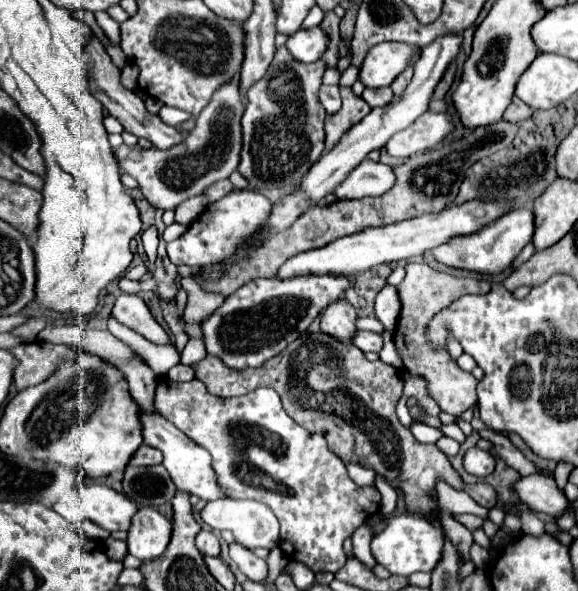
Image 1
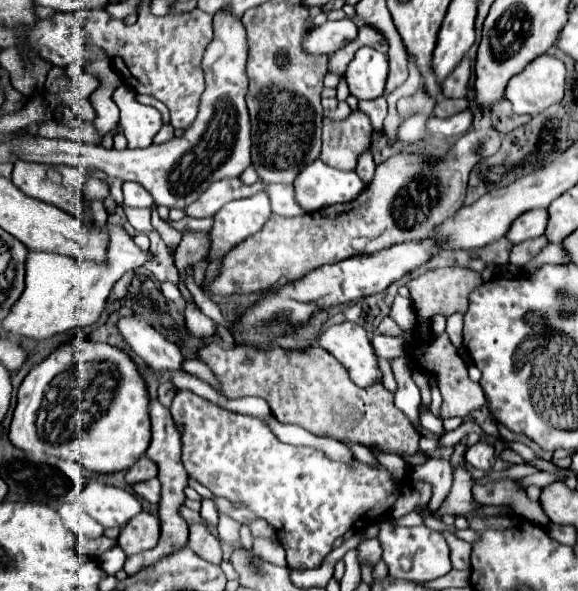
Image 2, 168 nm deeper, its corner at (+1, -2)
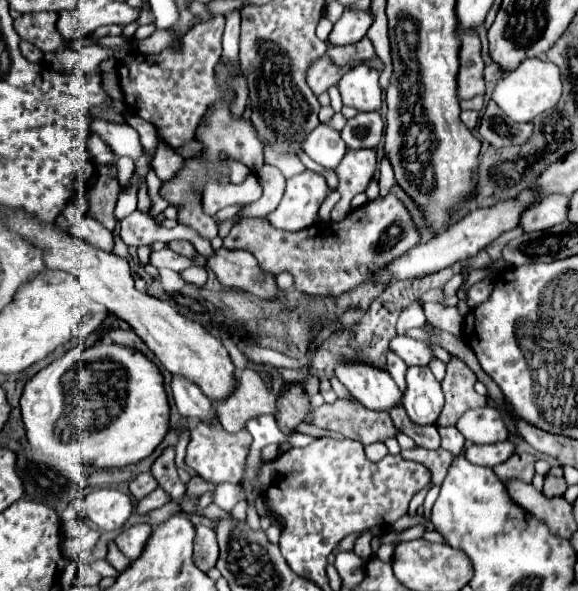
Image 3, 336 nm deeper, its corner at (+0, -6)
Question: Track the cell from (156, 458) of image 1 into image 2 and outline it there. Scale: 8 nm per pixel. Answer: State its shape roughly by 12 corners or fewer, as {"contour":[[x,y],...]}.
{"contour":[[142,456],[128,472],[126,482],[150,480],[158,466]]}

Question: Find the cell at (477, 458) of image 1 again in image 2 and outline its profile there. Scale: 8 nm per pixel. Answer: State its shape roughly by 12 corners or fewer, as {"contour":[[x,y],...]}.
{"contour":[[478,442],[466,452],[466,462],[488,472],[496,460],[488,442]]}

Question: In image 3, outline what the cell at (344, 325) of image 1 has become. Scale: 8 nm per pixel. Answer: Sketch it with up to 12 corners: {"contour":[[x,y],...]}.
{"contour":[[339,364],[339,382],[369,410],[389,412],[403,392],[385,370]]}

